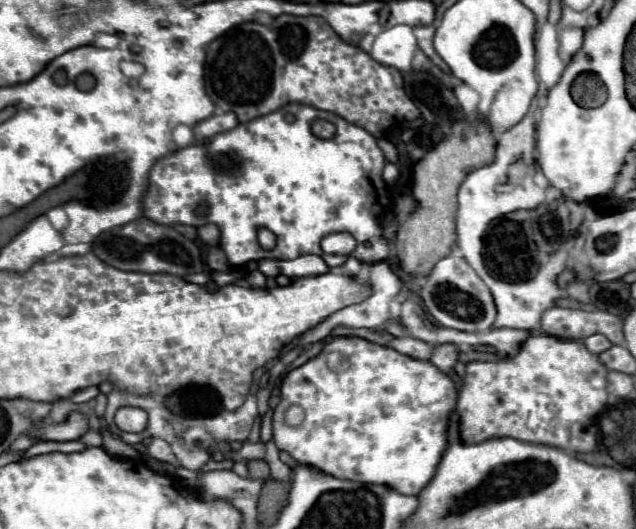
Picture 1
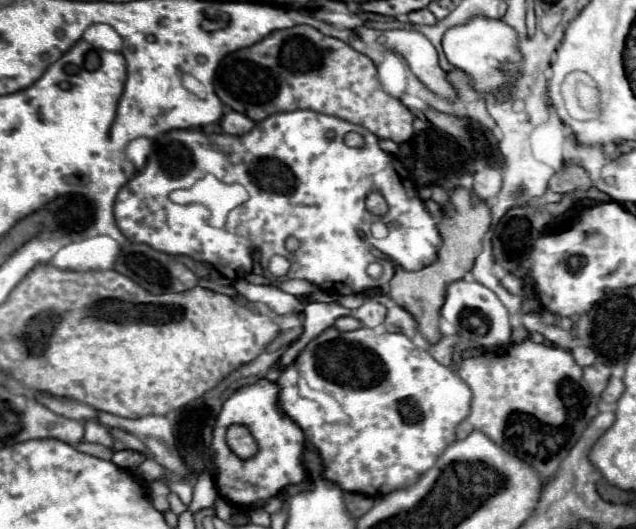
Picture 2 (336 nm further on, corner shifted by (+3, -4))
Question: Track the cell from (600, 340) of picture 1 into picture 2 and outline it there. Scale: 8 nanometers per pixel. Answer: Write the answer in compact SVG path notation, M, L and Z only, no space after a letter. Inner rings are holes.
M575 347L571 353L573 353L575 361L577 361L581 367L593 365L595 359L597 359L597 355L595 355L595 351L593 351L591 347Z

